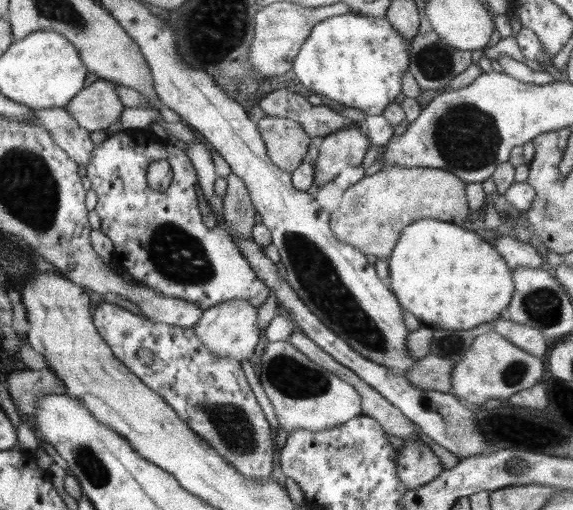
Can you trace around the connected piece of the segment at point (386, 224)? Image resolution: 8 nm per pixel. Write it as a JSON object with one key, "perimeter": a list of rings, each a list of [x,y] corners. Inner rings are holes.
{"perimeter":[[[391,166],[364,176],[344,191],[341,202],[330,213],[330,227],[339,242],[353,246],[377,259],[390,258],[400,232],[422,218],[460,225],[471,213],[465,194],[466,183],[444,168]]]}

